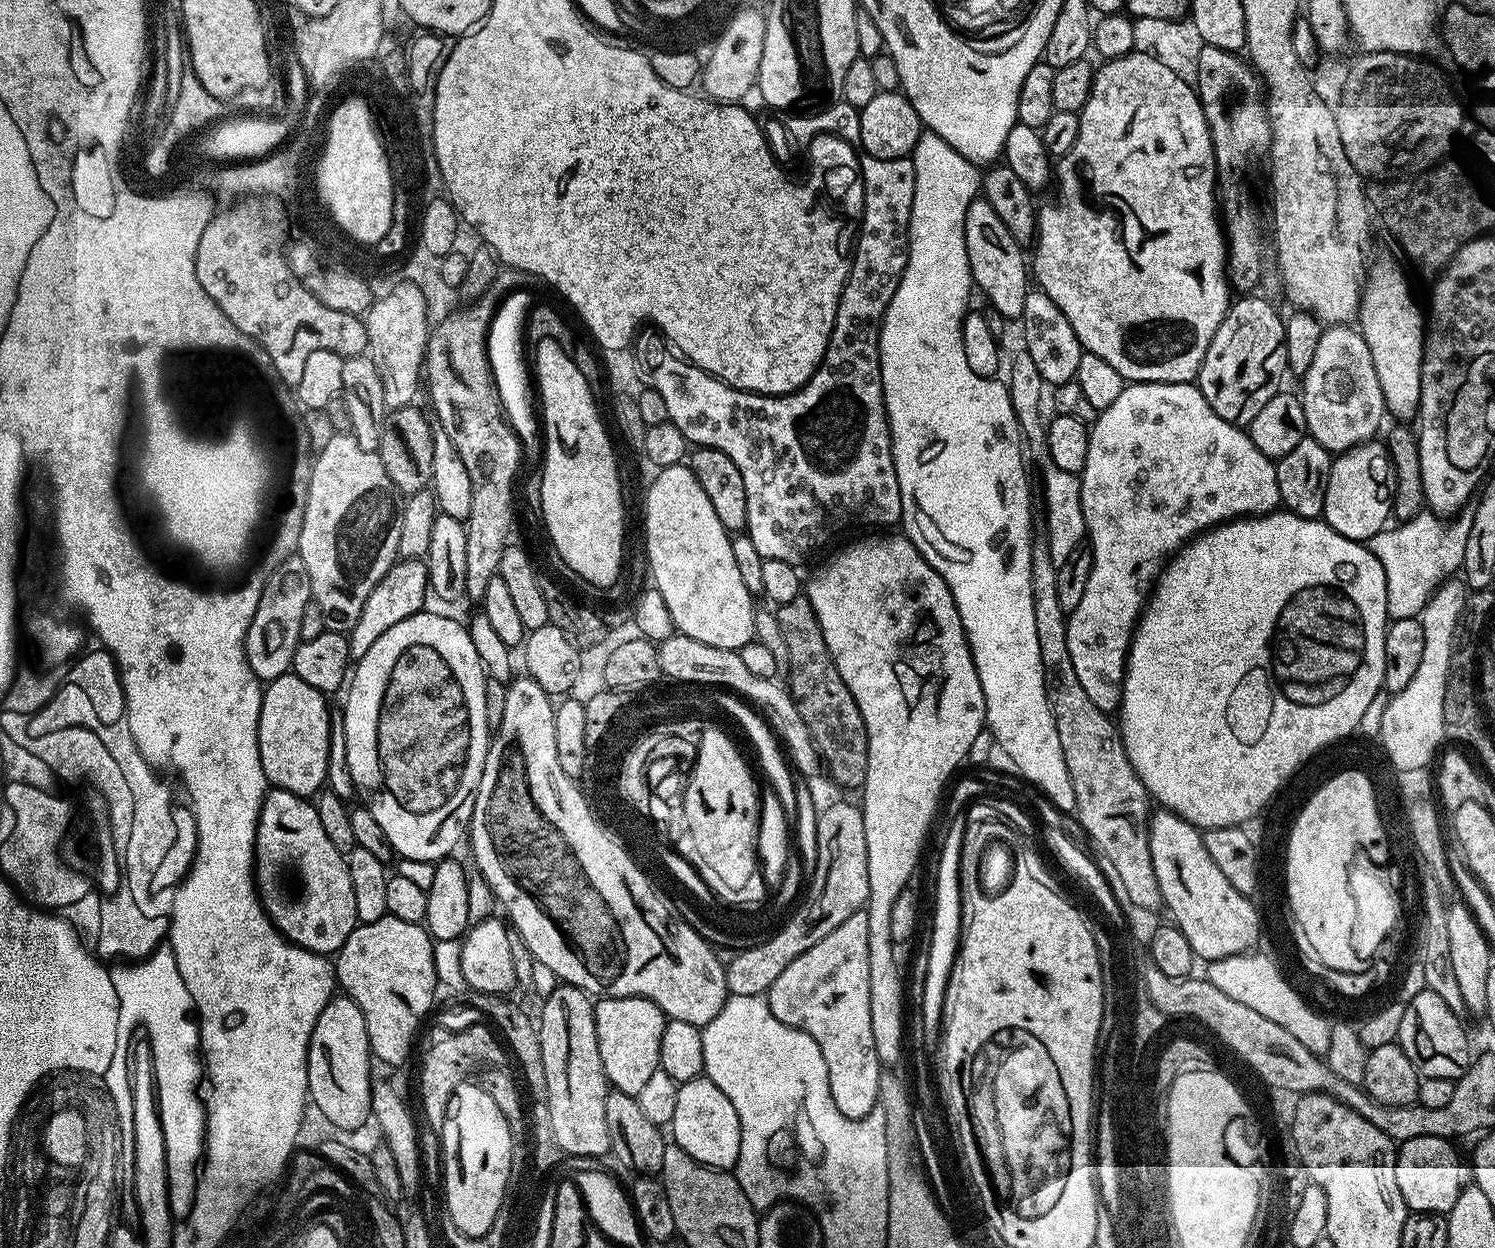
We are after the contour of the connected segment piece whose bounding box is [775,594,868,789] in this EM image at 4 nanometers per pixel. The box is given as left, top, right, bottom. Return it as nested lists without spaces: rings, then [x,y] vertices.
[[[801,594],[791,602],[779,605],[775,614],[786,637],[786,687],[794,698],[798,714],[802,714],[802,722],[806,722],[806,730],[810,730],[810,738],[816,743],[823,767],[832,775],[834,783],[859,789],[866,778],[868,765],[866,726],[858,702],[854,702],[854,694],[850,694],[846,682],[842,682],[842,674],[838,674],[838,666],[834,666],[814,606],[810,606],[807,595]]]

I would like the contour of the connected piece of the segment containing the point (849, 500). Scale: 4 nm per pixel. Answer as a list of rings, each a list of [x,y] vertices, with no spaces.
[[[861,155],[860,170],[864,195],[862,197],[862,211],[859,213],[859,216],[861,215],[860,228],[858,224],[858,235],[854,240],[848,280],[844,283],[844,289],[840,295],[826,354],[819,366],[816,367],[816,373],[796,392],[790,392],[787,396],[759,396],[757,392],[744,392],[741,388],[731,388],[729,384],[722,383],[717,376],[711,376],[710,373],[704,372],[696,364],[690,364],[677,355],[662,339],[661,333],[656,330],[651,330],[652,332],[641,331],[639,333],[641,336],[636,340],[636,348],[634,347],[636,370],[637,374],[640,375],[643,387],[658,390],[658,394],[666,402],[666,414],[669,420],[674,426],[678,426],[678,430],[682,430],[682,434],[688,440],[689,445],[722,450],[722,454],[726,454],[726,458],[730,458],[730,462],[734,462],[734,466],[738,466],[738,471],[742,474],[742,482],[746,485],[746,514],[748,515],[746,535],[752,539],[754,546],[758,549],[758,554],[764,560],[778,558],[778,562],[790,562],[800,566],[803,565],[803,560],[811,552],[818,551],[831,536],[836,536],[839,532],[854,527],[855,524],[865,524],[868,530],[884,530],[887,529],[884,528],[887,524],[899,525],[901,523],[902,498],[900,497],[900,487],[896,477],[896,467],[892,461],[892,435],[888,429],[888,412],[884,408],[879,347],[880,323],[884,320],[886,306],[890,306],[890,298],[894,298],[894,290],[898,290],[904,267],[908,265],[908,223],[910,222],[912,203],[914,202],[914,166],[911,159],[908,158],[883,160],[882,158]]]

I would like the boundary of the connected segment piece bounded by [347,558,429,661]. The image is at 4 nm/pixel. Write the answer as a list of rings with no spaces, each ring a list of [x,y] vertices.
[[[397,559],[386,575],[370,590],[370,598],[362,606],[362,614],[358,614],[358,622],[354,622],[348,637],[348,654],[353,661],[360,660],[390,626],[410,618],[423,609],[423,599],[429,590],[428,566],[424,560]]]

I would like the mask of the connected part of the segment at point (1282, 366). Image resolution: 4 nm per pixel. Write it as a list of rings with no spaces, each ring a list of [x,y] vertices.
[[[1241,295],[1239,297],[1241,300],[1237,304],[1235,301],[1229,307],[1202,358],[1198,377],[1200,393],[1202,398],[1206,398],[1206,402],[1210,402],[1210,410],[1214,410],[1214,414],[1218,414],[1218,418],[1237,426],[1247,426],[1254,418],[1254,414],[1258,414],[1258,410],[1262,410],[1262,406],[1266,406],[1266,402],[1270,402],[1270,398],[1276,395],[1281,387],[1280,379],[1286,376],[1288,367],[1286,346],[1284,345],[1285,317],[1279,316],[1268,301],[1256,295]]]

